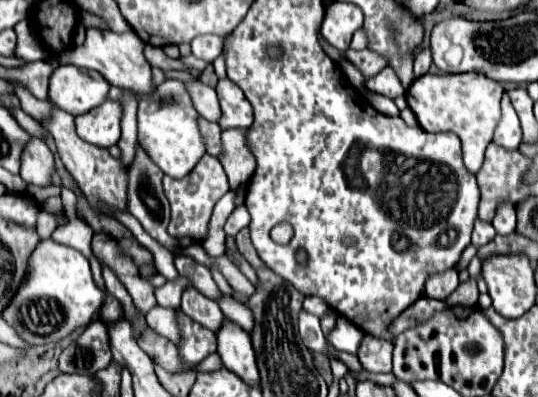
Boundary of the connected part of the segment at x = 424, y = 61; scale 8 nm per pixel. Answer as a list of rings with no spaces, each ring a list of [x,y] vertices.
[[[424,47],[414,55],[414,75],[420,77],[420,75],[428,73],[430,65],[432,65],[432,49]]]

